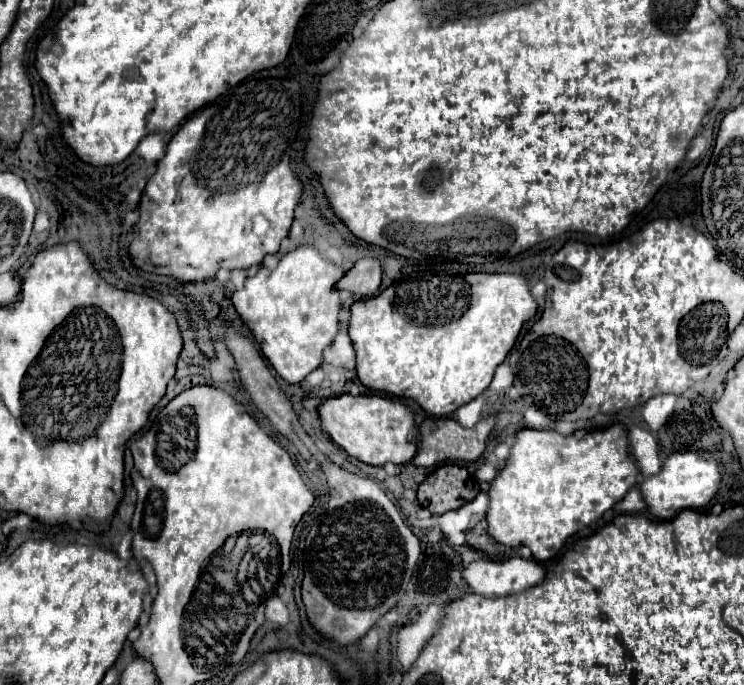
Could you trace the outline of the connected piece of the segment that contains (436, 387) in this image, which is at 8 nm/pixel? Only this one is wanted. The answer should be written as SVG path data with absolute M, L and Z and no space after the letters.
M470 273L458 277L414 277L402 279L396 287L352 305L350 339L356 349L358 379L372 391L384 391L394 397L414 399L428 415L446 417L460 405L478 397L492 381L494 369L514 347L526 321L538 311L530 293L528 279L516 273Z

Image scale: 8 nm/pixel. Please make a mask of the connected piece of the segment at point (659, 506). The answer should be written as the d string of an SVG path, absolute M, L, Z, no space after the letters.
M686 451L686 453L672 453L666 457L662 471L654 477L648 477L640 483L640 491L650 513L658 519L672 519L684 509L702 509L706 507L716 493L720 491L722 473L718 463L706 455L704 451Z

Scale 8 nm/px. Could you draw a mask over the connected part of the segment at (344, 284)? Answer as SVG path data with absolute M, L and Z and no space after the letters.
M364 257L360 259L340 281L338 289L346 289L356 295L374 295L382 283L382 263L374 257Z

